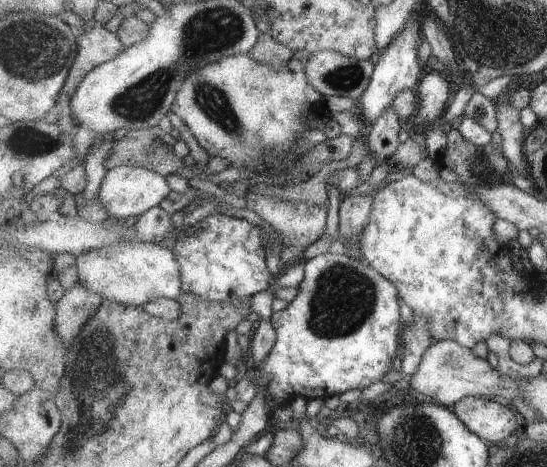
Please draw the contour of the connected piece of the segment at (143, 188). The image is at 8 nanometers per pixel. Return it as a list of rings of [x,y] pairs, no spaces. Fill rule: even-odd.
[[[119,166],[109,170],[99,190],[99,203],[104,206],[110,218],[125,220],[134,216],[141,217],[148,210],[162,204],[164,198],[170,194],[168,178],[148,170],[148,168]]]

